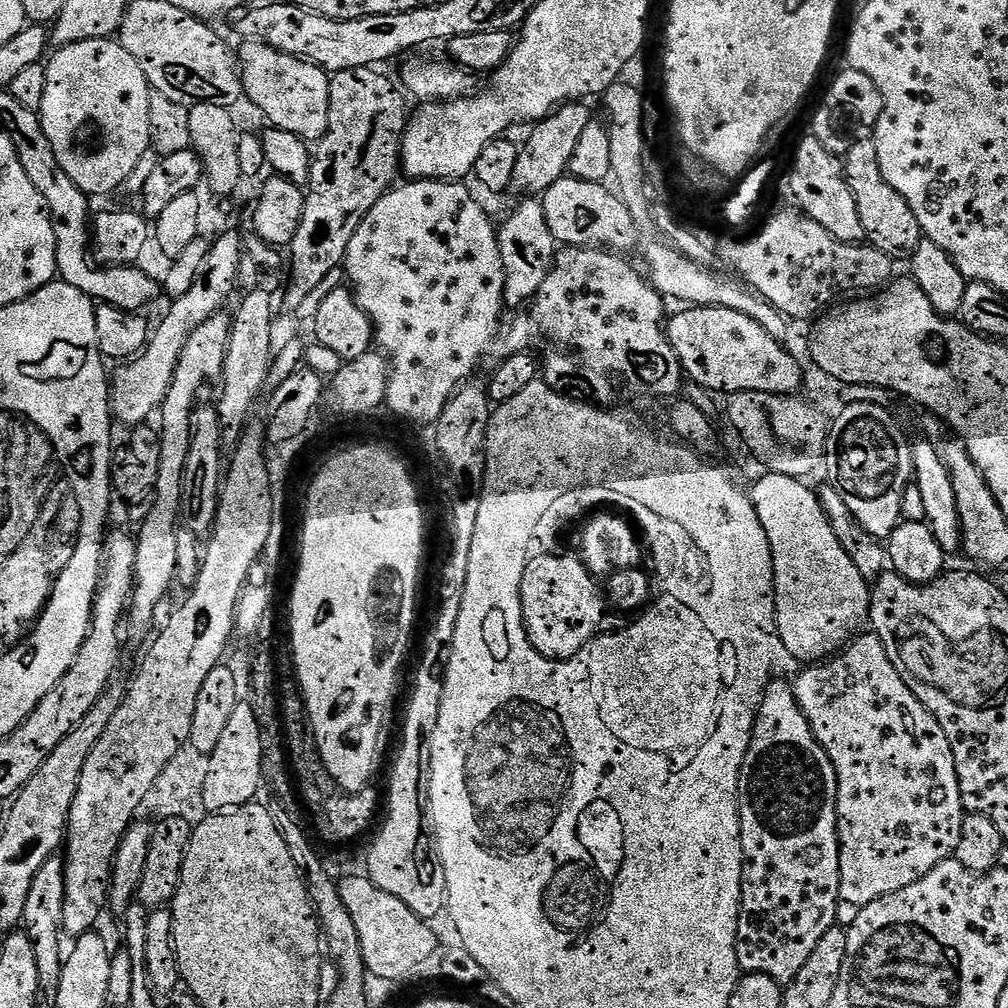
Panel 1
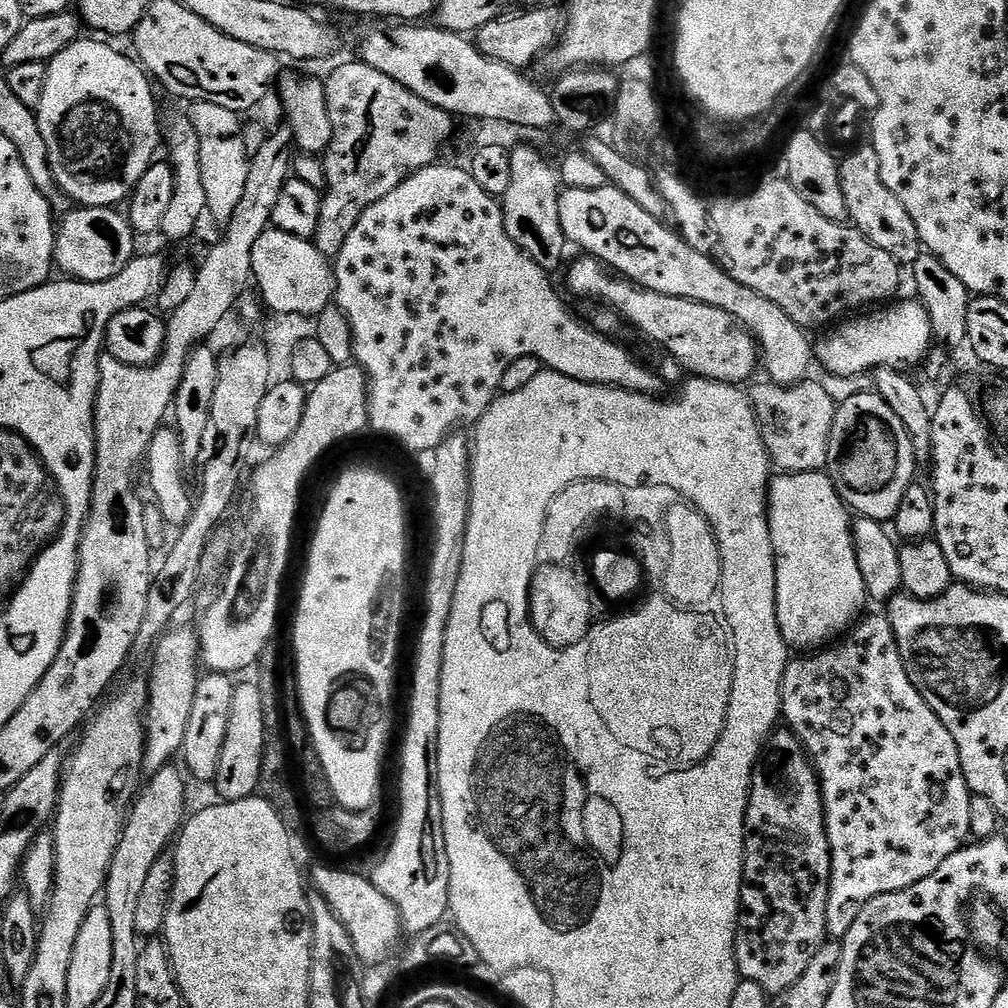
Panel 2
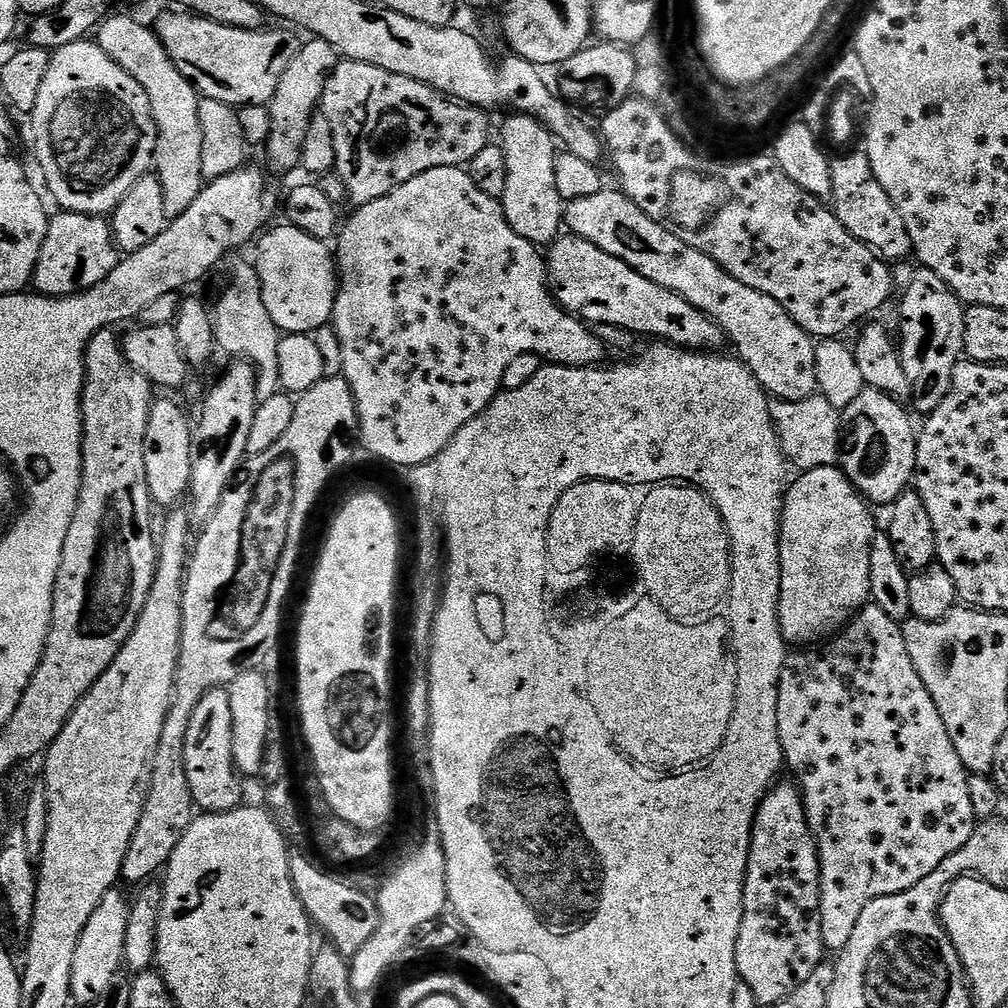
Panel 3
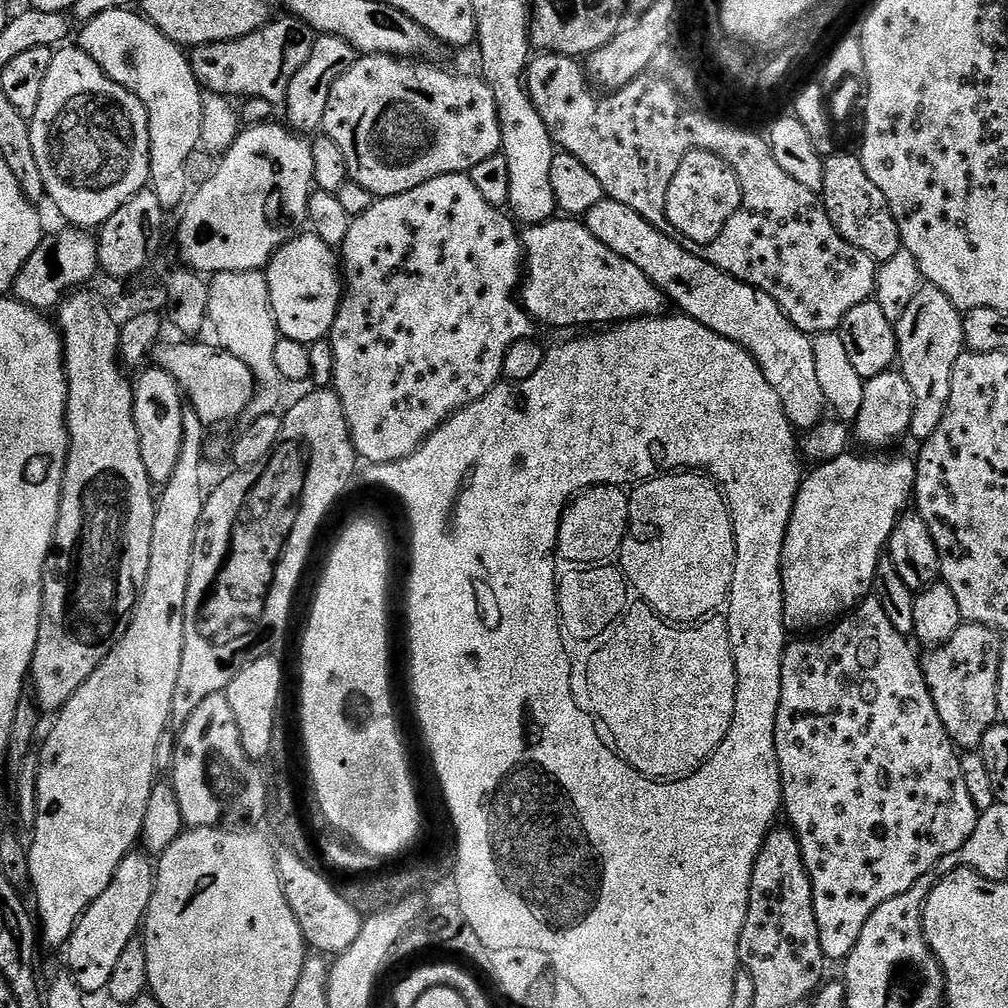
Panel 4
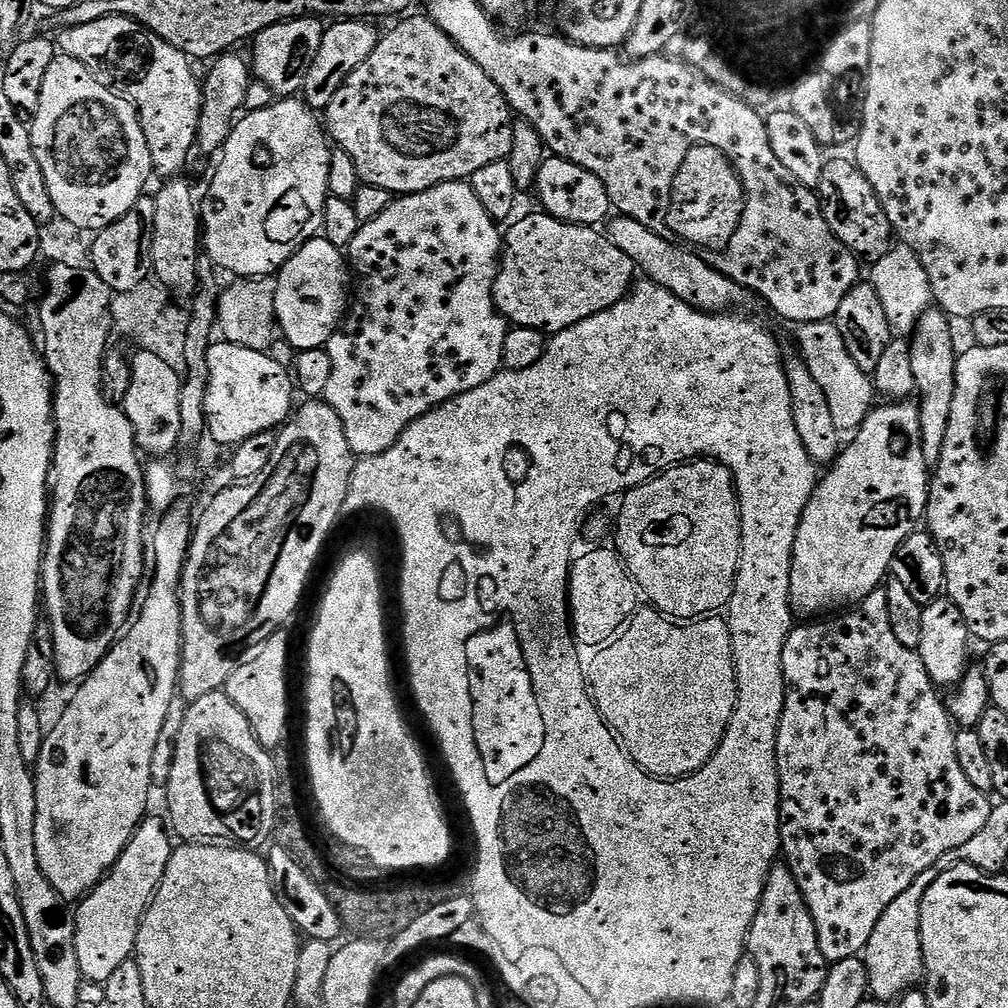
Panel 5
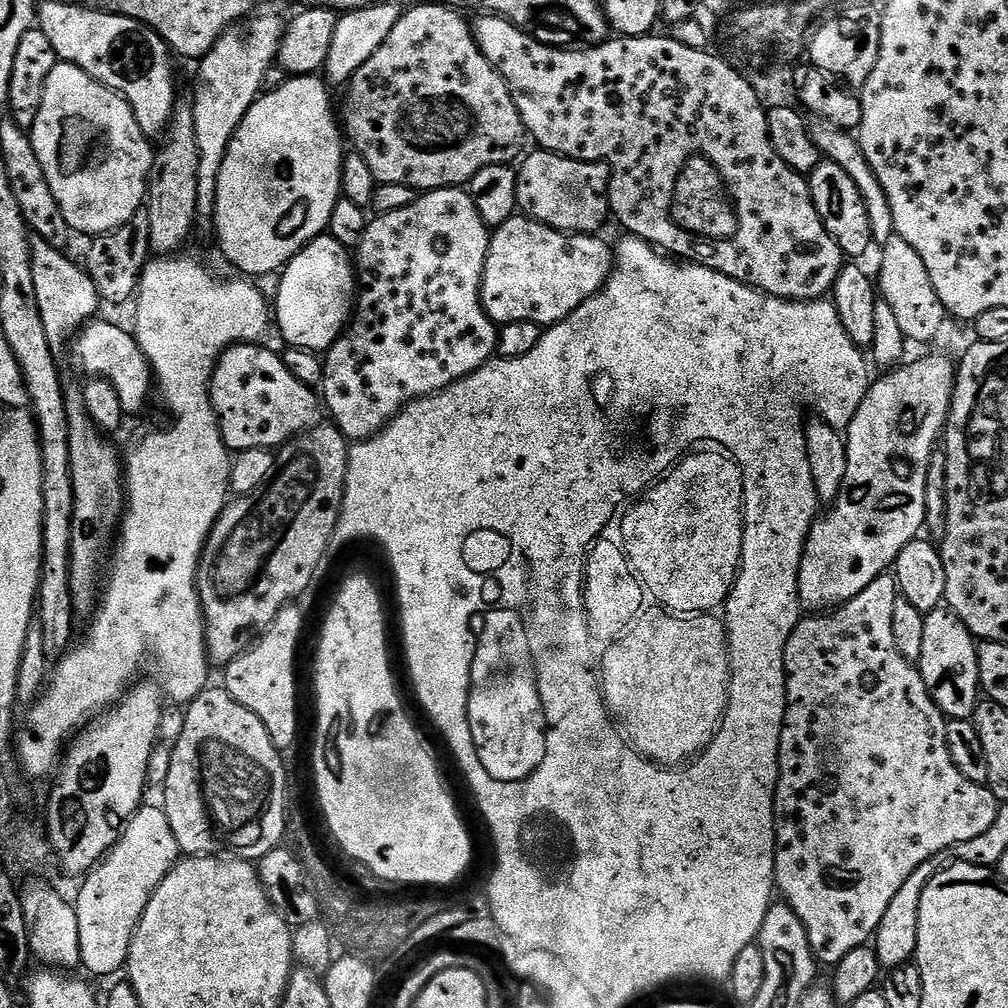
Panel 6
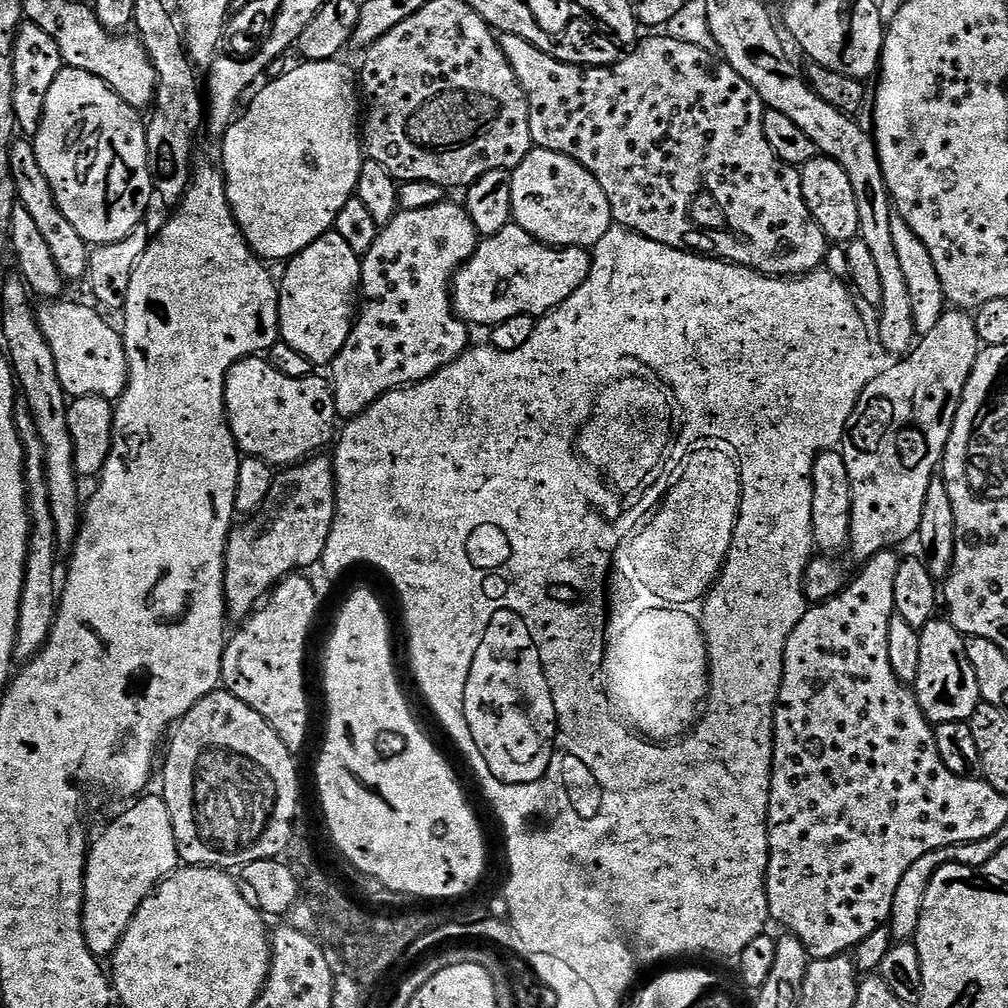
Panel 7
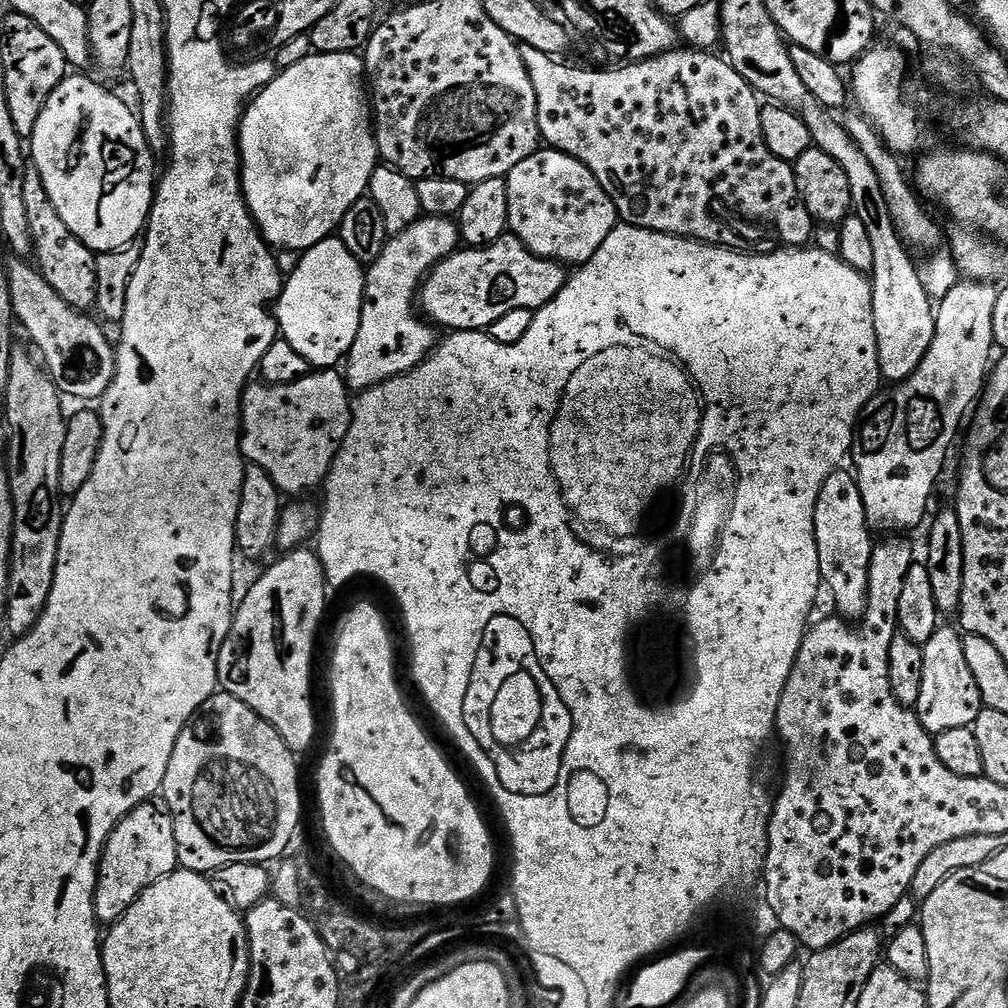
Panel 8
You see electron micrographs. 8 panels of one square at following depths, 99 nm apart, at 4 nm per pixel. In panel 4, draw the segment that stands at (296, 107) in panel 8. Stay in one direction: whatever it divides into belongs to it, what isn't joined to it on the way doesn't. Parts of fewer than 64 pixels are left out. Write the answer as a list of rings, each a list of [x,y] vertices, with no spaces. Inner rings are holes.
[[[269,122],[267,124],[254,124],[245,127],[239,133],[236,141],[225,152],[217,166],[216,173],[201,186],[200,189],[191,193],[190,199],[183,205],[182,213],[184,217],[180,220],[180,233],[177,234],[176,240],[180,243],[180,256],[185,265],[194,272],[201,274],[215,274],[224,271],[254,271],[263,269],[268,264],[272,256],[288,240],[297,235],[308,224],[308,203],[314,191],[314,154],[312,153],[311,143],[301,133],[293,132],[291,128],[283,123]]]

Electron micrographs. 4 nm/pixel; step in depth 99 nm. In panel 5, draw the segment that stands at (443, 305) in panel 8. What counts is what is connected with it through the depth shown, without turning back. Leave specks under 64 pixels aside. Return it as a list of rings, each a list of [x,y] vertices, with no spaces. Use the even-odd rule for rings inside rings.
[[[535,210],[529,216],[513,219],[502,236],[500,266],[496,269],[496,281],[492,297],[496,310],[509,325],[521,328],[530,326],[545,334],[555,334],[614,307],[626,295],[634,283],[634,265],[603,231],[587,224],[568,224],[549,216],[543,210]]]

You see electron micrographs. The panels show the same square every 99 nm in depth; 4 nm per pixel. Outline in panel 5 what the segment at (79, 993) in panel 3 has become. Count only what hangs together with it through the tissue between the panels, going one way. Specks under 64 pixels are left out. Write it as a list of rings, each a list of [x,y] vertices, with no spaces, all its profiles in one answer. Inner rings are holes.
[[[145,815],[118,862],[114,862],[107,876],[79,901],[80,909],[74,912],[74,950],[78,950],[80,975],[85,981],[93,980],[96,986],[104,985],[122,962],[133,959],[140,923],[156,897],[174,851],[173,837],[166,824],[164,829],[163,822],[152,815]]]

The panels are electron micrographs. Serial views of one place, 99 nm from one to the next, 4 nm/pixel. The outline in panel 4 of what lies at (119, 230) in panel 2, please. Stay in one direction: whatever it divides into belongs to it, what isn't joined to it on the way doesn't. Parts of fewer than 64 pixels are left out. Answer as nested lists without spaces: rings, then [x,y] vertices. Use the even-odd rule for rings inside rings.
[[[84,230],[68,231],[72,232],[45,235],[38,250],[26,258],[26,266],[22,266],[18,278],[12,283],[11,295],[20,303],[37,310],[55,309],[65,296],[73,290],[83,289],[97,275],[100,266],[97,237]]]

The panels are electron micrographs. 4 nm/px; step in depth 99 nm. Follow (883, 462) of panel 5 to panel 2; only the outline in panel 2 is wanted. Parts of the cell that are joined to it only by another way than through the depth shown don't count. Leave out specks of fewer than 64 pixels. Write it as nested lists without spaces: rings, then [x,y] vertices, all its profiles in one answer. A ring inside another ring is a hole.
[[[827,471],[773,475],[768,485],[768,525],[776,559],[776,613],[780,633],[789,649],[823,650],[839,641],[865,611],[868,591],[862,582],[862,570],[858,570],[852,522],[850,509],[838,494]]]

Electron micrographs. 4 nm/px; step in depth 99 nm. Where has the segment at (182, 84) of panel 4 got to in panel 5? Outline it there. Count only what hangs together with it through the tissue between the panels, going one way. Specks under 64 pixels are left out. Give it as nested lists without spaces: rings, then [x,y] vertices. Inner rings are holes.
[[[121,16],[102,18],[98,22],[90,22],[87,26],[65,28],[59,33],[58,48],[61,53],[86,66],[98,82],[109,86],[118,86],[120,95],[136,107],[136,113],[142,126],[142,134],[146,134],[146,146],[150,150],[152,171],[160,178],[176,178],[188,164],[192,150],[197,147],[196,135],[199,132],[199,116],[203,108],[202,84],[197,78],[193,61],[182,50],[170,46],[158,34],[143,28],[138,22]]]

